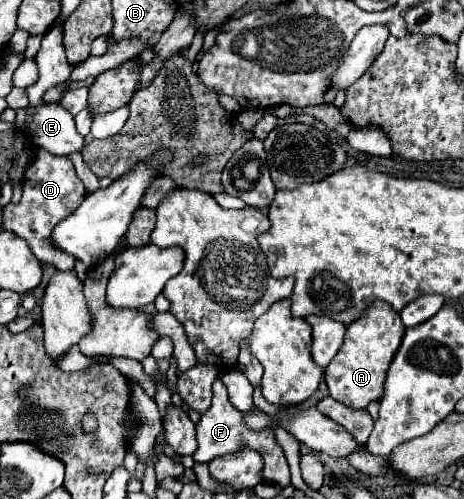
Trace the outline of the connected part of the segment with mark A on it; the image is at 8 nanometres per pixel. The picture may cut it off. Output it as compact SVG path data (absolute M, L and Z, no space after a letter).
M373 303L373 307L365 311L365 317L347 327L341 351L337 351L325 369L325 381L331 397L353 409L367 409L371 401L381 401L385 375L397 349L401 347L403 335L405 325L401 323L399 313L395 313L387 303Z

